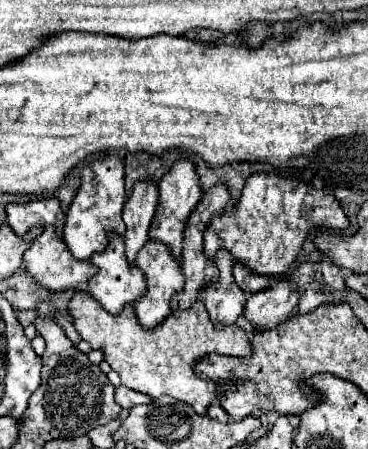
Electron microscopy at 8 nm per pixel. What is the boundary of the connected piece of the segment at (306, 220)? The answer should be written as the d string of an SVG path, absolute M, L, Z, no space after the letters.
M260 172L260 174L252 174L246 178L242 196L230 212L222 212L222 214L212 216L212 220L208 222L208 226L204 230L204 250L206 250L206 256L210 260L214 260L216 252L220 248L226 248L238 262L242 262L244 266L248 266L256 274L282 276L288 272L290 264L298 256L302 242L306 240L306 236L312 228L326 228L326 230L348 228L348 218L344 216L342 206L334 198L334 194L324 192L324 190L316 190L316 188L302 184L302 182L296 182L292 178L280 178L276 174Z

